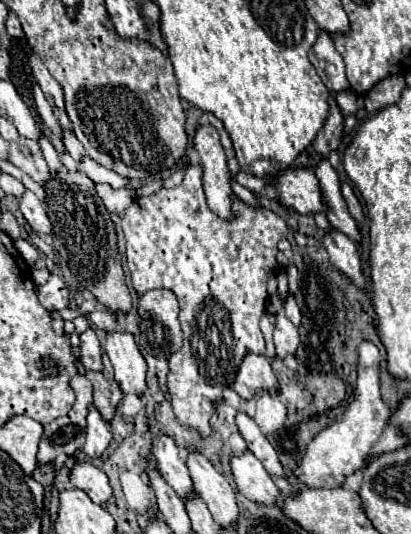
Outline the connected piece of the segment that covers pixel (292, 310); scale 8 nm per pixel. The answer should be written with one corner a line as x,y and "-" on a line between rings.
290,294
288,298
286,298
286,306
284,306
284,312
286,312
286,316
298,326
300,324
300,310
298,310
298,306
296,306
296,300
294,300
294,296

